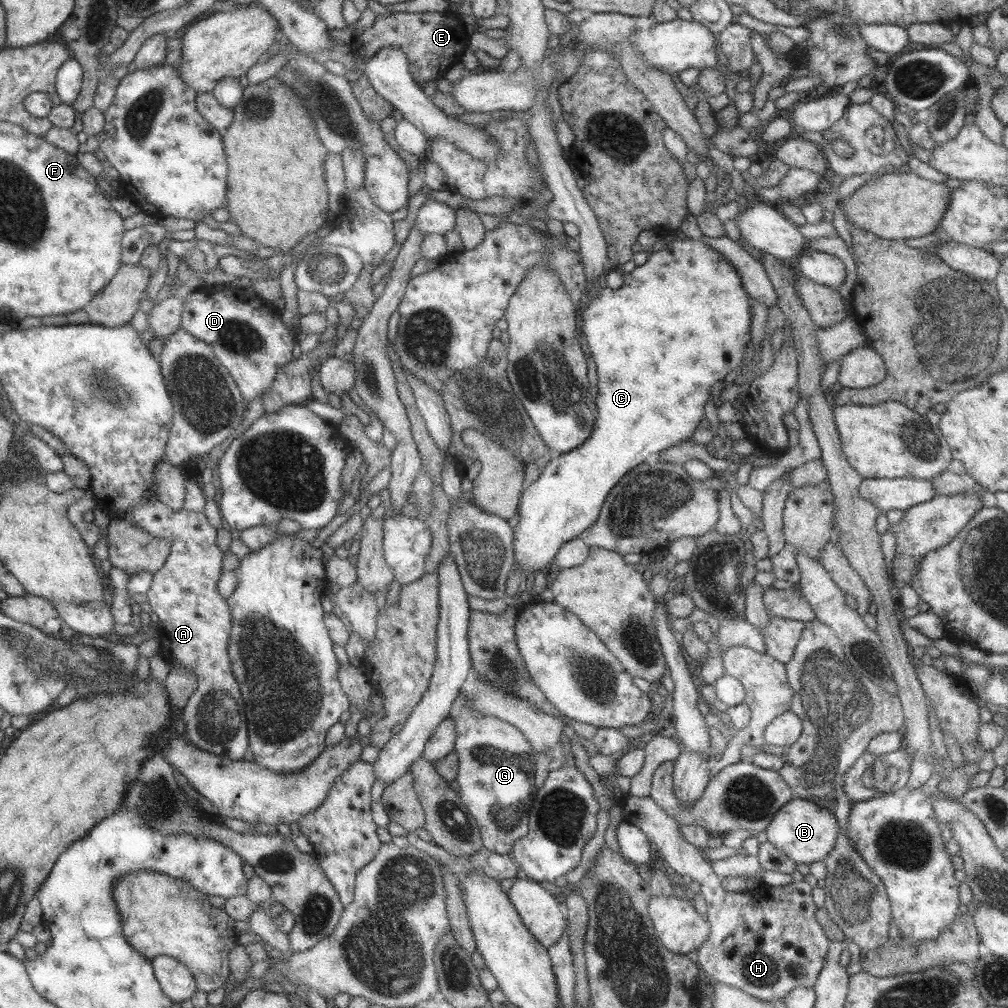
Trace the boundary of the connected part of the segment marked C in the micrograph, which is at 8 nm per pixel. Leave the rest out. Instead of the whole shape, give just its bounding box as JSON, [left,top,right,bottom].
[512,238,752,576]

